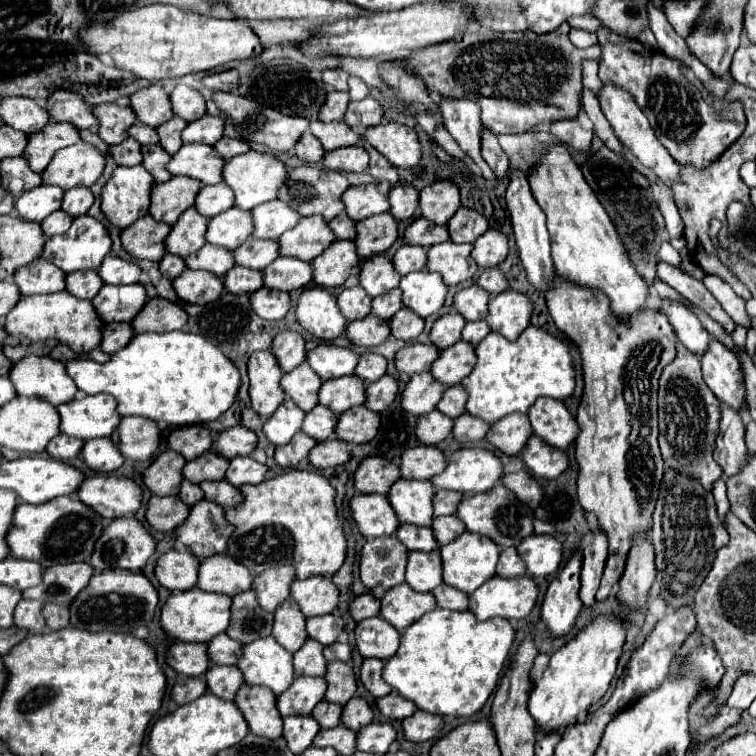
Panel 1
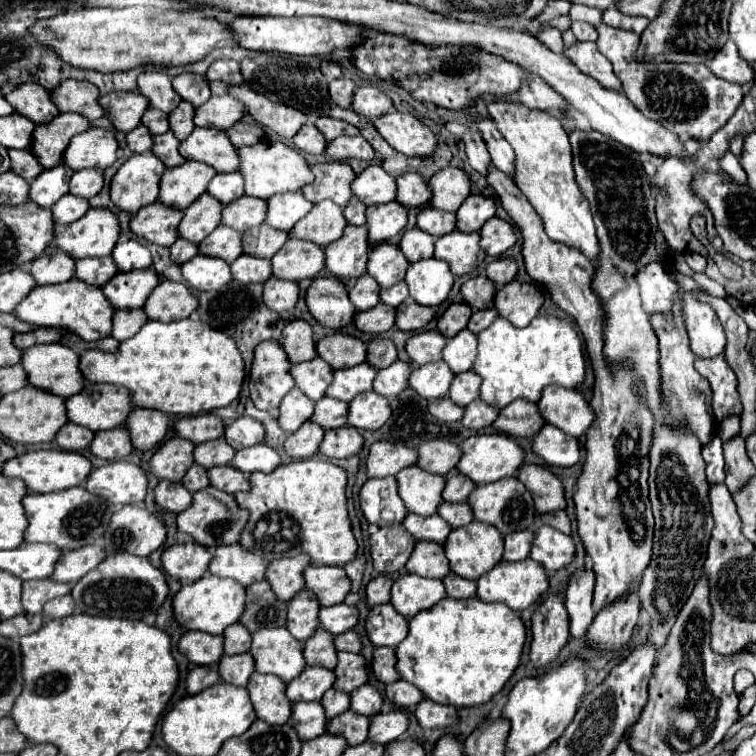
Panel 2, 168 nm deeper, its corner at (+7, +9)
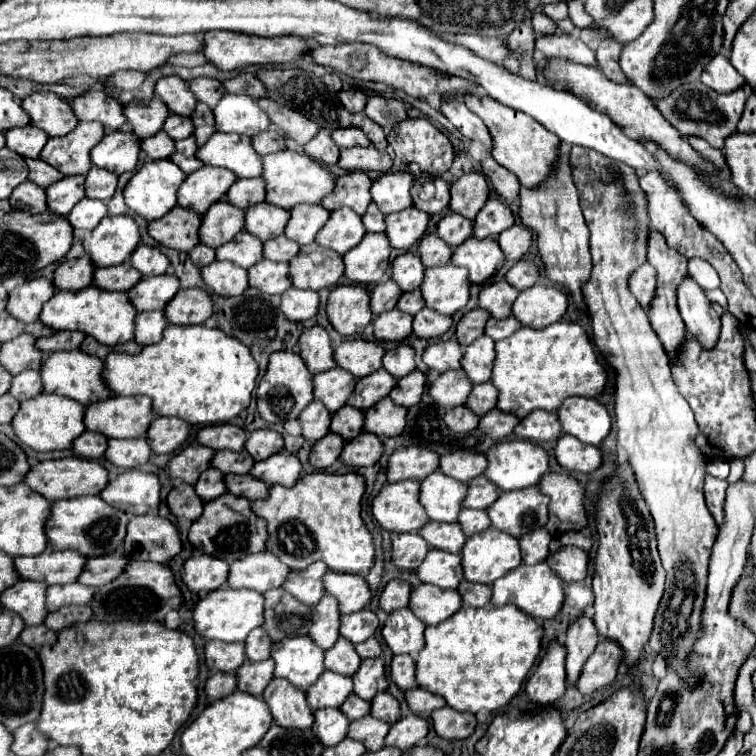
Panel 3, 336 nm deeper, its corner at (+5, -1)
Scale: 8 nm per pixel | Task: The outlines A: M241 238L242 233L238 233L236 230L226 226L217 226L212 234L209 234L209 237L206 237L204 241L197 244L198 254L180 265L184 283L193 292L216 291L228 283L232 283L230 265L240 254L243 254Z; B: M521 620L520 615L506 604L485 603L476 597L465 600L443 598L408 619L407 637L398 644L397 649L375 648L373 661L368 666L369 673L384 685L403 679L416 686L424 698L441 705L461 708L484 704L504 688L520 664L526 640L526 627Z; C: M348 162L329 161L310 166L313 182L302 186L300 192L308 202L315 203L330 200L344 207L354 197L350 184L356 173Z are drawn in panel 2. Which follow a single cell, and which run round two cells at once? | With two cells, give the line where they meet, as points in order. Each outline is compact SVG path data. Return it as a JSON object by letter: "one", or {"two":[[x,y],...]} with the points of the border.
{"A":{"two":[[198,253],[220,257],[230,264]]},"B":{"two":[[394,649],[394,669],[400,678]]},"C":"one"}

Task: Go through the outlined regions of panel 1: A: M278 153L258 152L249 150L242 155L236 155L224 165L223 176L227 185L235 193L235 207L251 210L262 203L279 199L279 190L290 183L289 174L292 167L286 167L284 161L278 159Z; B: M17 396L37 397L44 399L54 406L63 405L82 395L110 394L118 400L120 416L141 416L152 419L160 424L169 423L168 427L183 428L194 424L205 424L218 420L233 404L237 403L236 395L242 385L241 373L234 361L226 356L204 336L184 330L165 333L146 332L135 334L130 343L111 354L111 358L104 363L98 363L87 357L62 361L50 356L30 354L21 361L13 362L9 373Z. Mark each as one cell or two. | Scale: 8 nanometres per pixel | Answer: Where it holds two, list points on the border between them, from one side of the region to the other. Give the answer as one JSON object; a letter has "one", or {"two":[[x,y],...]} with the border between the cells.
{"A":"one","B":{"two":[[65,361],[65,371],[79,392]]}}

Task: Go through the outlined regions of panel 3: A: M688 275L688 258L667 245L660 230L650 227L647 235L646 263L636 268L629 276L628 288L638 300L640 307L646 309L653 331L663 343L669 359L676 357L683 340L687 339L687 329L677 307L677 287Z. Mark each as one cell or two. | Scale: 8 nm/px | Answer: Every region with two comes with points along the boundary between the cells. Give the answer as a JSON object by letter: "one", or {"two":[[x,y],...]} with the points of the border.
{"A":{"two":[[646,263],[655,271],[657,285],[653,298],[645,308]]}}

